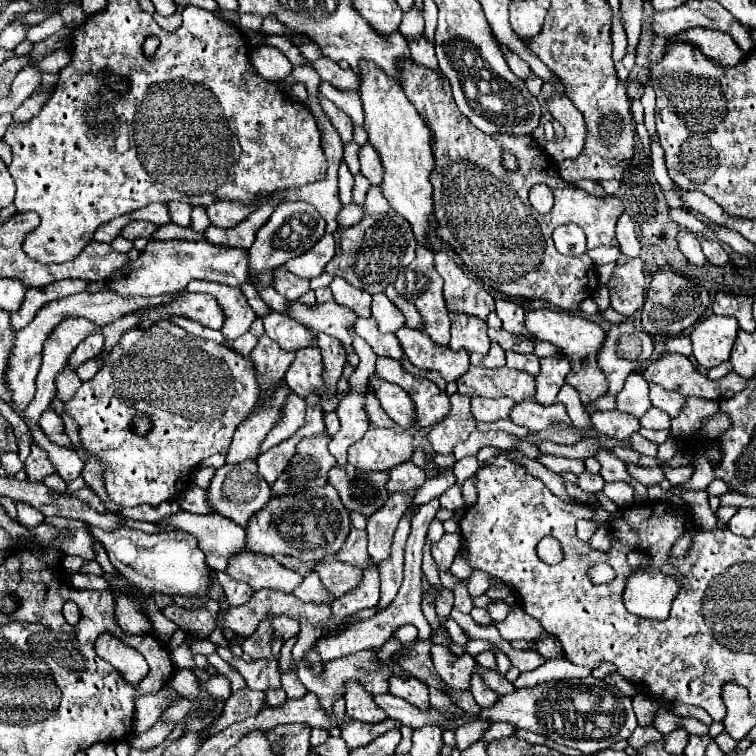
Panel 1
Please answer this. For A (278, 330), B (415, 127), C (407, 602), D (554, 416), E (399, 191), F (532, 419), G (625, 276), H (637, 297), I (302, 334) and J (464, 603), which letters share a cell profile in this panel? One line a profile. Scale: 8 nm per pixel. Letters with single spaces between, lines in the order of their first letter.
A I
B E
C
D F
G H
J

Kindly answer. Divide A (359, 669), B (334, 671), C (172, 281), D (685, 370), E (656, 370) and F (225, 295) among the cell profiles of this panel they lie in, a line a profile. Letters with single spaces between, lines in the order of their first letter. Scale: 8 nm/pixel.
A B
C
D E
F

